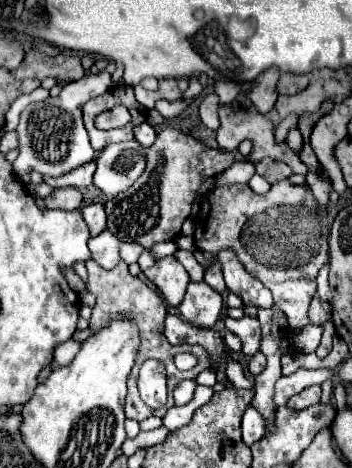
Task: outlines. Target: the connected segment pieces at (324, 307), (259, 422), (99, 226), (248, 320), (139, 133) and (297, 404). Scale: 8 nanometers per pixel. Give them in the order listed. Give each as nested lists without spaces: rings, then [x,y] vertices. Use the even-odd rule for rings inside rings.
[[[318,295],[312,299],[310,303],[310,321],[314,325],[324,325],[326,321],[332,319],[332,313],[330,313],[330,303],[324,303],[318,299]]]
[[[250,405],[244,411],[244,417],[242,417],[242,437],[244,437],[244,443],[252,445],[254,441],[258,441],[264,435],[266,435],[266,419],[260,415],[260,411],[254,405]]]
[[[92,203],[92,205],[86,205],[82,209],[82,215],[84,215],[84,221],[88,223],[90,227],[90,235],[98,235],[106,229],[106,213],[104,213],[104,205],[100,203]]]
[[[244,315],[242,319],[232,319],[226,317],[226,329],[232,331],[234,335],[240,337],[242,341],[242,353],[244,355],[254,355],[256,349],[260,347],[260,323],[254,317]]]
[[[142,123],[142,125],[136,125],[134,137],[136,137],[136,141],[138,141],[142,147],[150,147],[150,145],[156,141],[156,131],[154,131],[148,123]]]
[[[312,385],[312,387],[306,387],[302,393],[294,395],[294,397],[286,403],[286,407],[292,409],[292,411],[300,411],[300,409],[306,409],[306,407],[318,403],[318,401],[320,401],[320,387]]]

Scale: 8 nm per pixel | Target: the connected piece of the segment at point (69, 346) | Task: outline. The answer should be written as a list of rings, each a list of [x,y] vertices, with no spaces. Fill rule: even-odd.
[[[68,339],[66,343],[60,343],[58,347],[58,365],[68,365],[68,361],[74,359],[74,355],[80,351],[80,341]]]

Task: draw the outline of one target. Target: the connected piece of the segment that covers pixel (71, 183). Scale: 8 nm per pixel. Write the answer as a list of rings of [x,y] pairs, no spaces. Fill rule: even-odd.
[[[92,161],[92,163],[86,163],[86,165],[82,165],[82,167],[74,169],[74,171],[70,171],[70,173],[66,173],[66,175],[62,175],[62,177],[56,177],[56,179],[44,177],[44,181],[46,181],[48,185],[56,187],[56,189],[58,189],[58,187],[84,189],[84,187],[88,187],[88,185],[92,183],[94,169],[96,169],[96,165],[94,165],[94,161]]]

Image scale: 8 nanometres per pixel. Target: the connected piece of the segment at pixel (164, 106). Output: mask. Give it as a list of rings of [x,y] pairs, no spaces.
[[[156,101],[156,111],[164,117],[164,119],[174,119],[184,107],[188,105],[188,101],[176,101],[176,103],[168,103],[168,101]]]

